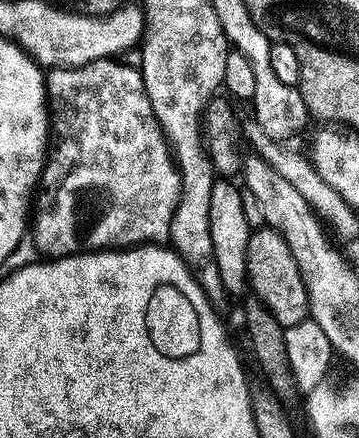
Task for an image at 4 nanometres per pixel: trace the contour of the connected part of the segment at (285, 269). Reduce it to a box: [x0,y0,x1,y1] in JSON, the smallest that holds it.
[247,225,309,328]

